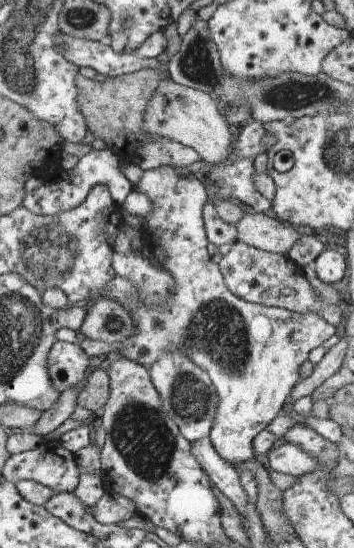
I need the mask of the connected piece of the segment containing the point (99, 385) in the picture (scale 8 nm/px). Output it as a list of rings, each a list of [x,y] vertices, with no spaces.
[[[105,366],[98,367],[85,381],[82,390],[77,396],[77,404],[92,415],[98,415],[108,400],[110,394],[110,379]]]

